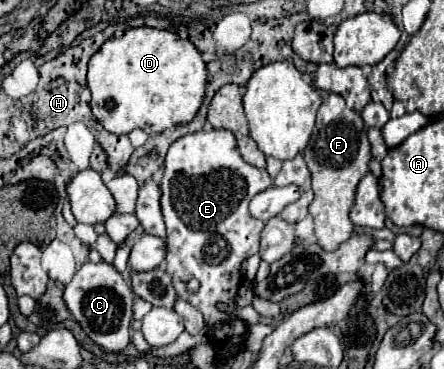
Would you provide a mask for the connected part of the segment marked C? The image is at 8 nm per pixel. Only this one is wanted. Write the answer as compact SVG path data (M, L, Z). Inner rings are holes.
M85 261L81 269L75 273L73 281L65 287L63 299L67 303L67 309L75 317L75 321L81 325L81 329L89 335L93 343L99 347L121 353L131 337L129 337L129 325L131 323L119 323L117 321L131 321L133 319L133 291L131 285L121 277L121 273L109 265L109 263L91 263Z

